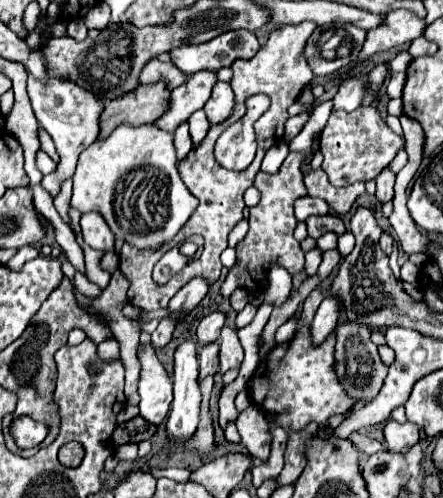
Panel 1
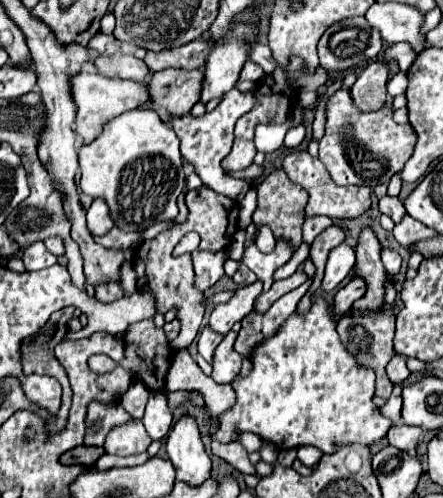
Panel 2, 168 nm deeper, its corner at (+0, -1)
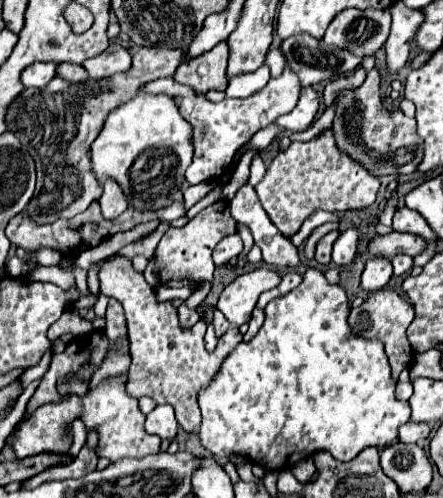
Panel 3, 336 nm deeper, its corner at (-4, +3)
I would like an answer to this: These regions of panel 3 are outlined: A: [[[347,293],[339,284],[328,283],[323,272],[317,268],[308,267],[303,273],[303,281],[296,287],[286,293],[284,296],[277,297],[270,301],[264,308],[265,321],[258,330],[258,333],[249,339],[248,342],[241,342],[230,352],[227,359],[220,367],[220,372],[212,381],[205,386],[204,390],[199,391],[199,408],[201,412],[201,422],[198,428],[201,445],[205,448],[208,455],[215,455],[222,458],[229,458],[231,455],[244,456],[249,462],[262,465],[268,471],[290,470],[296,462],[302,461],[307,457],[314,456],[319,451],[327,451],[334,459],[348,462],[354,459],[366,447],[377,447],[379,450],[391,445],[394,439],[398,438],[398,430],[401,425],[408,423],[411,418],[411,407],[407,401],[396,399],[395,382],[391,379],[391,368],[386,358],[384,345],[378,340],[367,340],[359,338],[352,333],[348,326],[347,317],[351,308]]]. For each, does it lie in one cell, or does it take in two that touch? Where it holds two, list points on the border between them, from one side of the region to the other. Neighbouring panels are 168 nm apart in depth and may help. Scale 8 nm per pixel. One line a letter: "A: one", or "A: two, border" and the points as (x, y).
A: one

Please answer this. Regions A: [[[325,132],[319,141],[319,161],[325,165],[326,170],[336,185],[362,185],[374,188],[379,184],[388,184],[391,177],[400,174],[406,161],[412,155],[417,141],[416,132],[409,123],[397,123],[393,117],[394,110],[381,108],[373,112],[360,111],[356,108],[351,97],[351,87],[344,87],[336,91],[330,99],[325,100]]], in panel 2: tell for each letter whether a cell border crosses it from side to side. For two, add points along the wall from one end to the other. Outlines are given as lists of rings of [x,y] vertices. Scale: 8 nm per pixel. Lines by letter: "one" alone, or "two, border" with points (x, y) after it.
A: one

